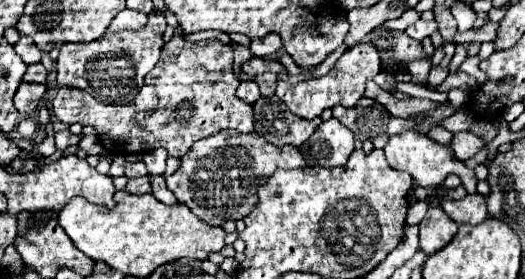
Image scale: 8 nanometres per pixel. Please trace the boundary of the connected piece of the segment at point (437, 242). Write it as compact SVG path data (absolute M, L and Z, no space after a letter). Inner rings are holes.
M432 205L420 223L420 249L426 255L432 255L446 247L456 231L458 225L438 205Z

